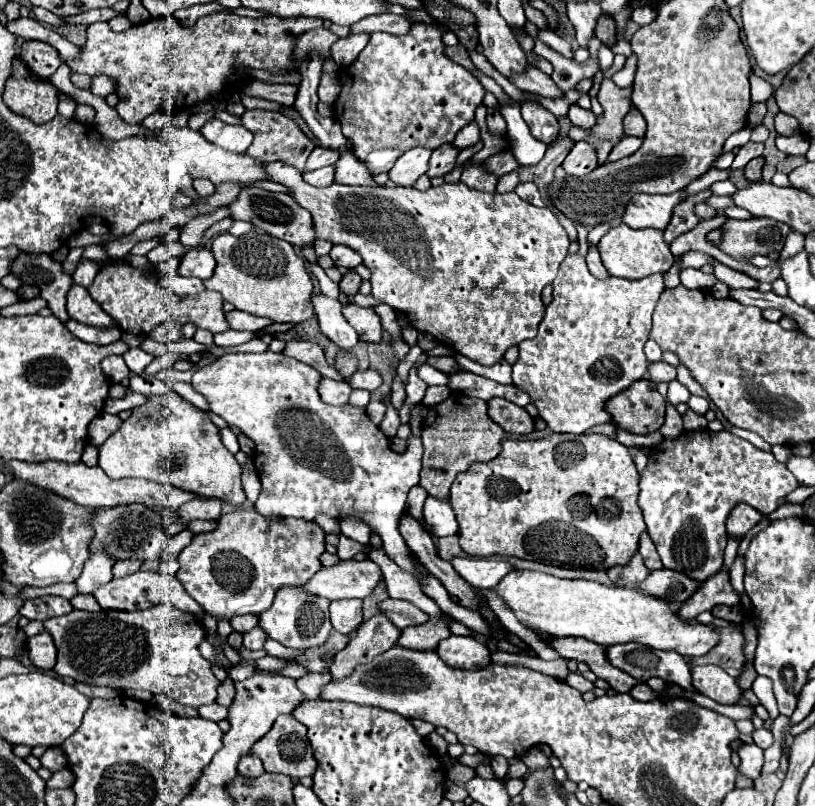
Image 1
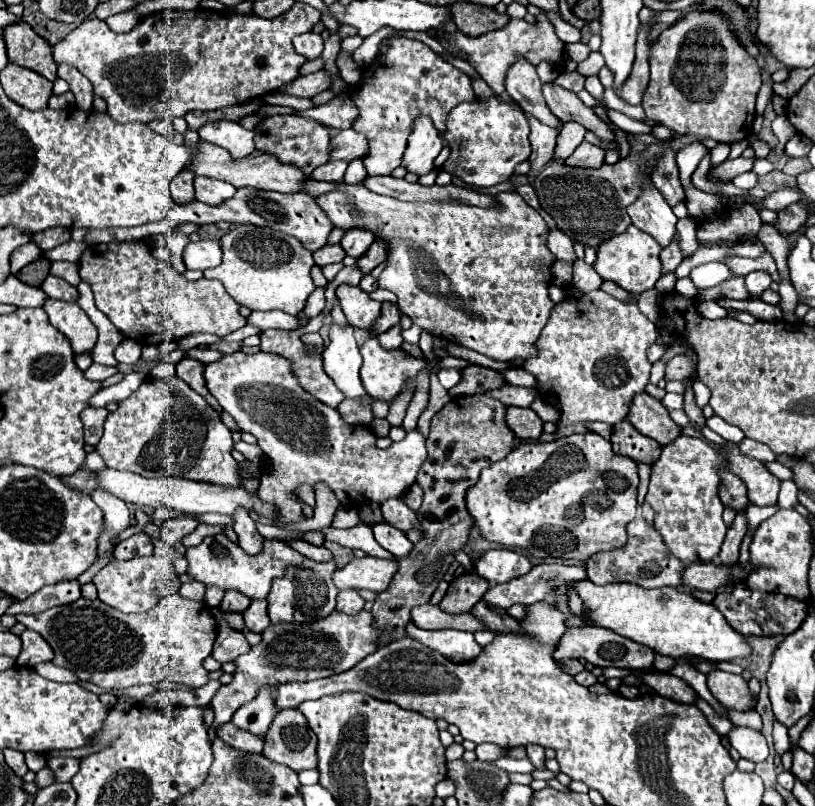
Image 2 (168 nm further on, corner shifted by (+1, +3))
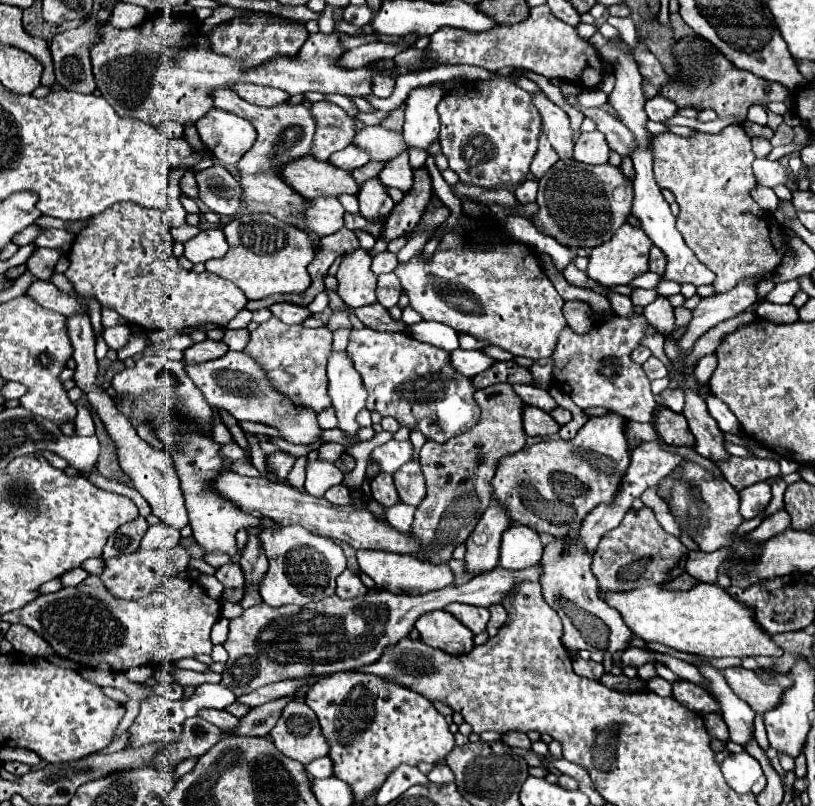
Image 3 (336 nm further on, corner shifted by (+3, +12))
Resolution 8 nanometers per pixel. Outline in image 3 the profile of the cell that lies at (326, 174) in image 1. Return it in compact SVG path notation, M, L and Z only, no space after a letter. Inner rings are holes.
M350 145L338 153L334 153L330 157L330 163L340 167L340 169L346 169L346 171L352 171L352 169L358 169L362 165L366 165L370 161L370 157L366 155L366 151L362 151L358 145Z

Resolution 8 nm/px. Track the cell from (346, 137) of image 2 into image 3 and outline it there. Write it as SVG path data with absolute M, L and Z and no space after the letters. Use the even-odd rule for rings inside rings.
M364 127L354 137L354 145L368 151L372 161L390 161L408 151L400 131L390 131L386 127Z

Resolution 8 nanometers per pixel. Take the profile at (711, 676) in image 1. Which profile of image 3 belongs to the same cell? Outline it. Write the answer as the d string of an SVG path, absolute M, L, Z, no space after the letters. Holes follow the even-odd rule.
M735 666L722 672L734 693L744 699L756 713L766 713L778 707L782 693L792 685L790 677L764 669L748 671Z

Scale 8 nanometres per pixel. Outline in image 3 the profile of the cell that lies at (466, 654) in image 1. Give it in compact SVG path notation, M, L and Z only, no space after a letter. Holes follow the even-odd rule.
M430 611L416 621L420 639L450 655L464 655L474 649L474 633L448 611Z

